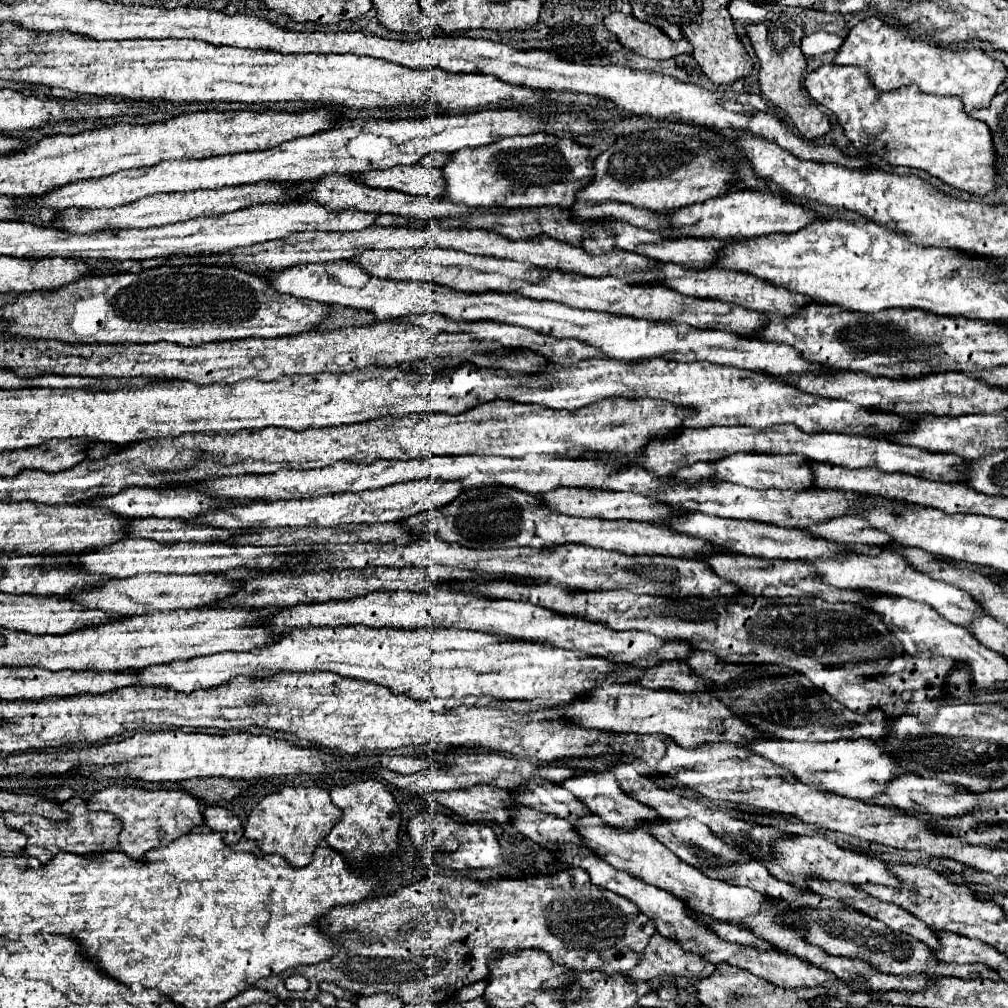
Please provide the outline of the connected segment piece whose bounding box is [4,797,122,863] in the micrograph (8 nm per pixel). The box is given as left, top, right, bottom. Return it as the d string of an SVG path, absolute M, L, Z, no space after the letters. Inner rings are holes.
M70 799L66 803L60 803L60 807L64 811L68 811L72 815L70 821L48 821L44 817L38 815L28 815L28 813L4 813L6 823L12 825L14 829L26 833L28 843L26 843L26 853L30 857L36 857L40 863L48 863L58 851L66 851L66 853L74 853L74 855L88 855L94 857L98 853L108 853L108 851L118 851L118 835L120 835L120 819L112 813L106 811L88 811L86 801L84 799Z

